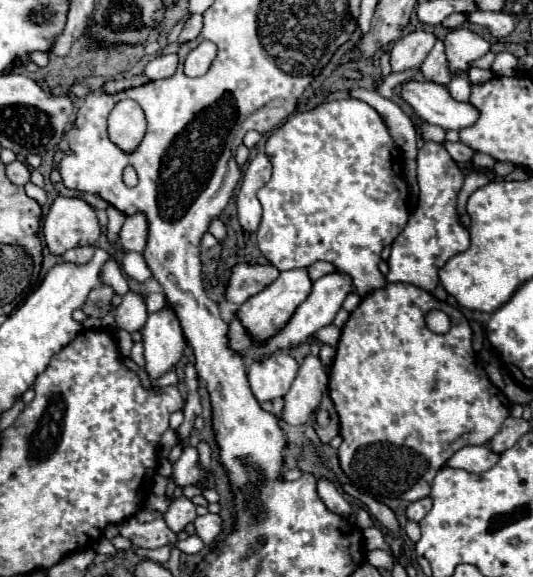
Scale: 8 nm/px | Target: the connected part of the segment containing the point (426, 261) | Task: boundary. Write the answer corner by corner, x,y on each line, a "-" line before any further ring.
428,141
418,151
418,207
414,215
410,215
410,221
406,229
396,237
392,243
392,253
388,257
388,275
386,279
390,283
402,281
410,285
418,285
420,289
426,289
432,293
438,285
438,271
440,267
454,255
462,253
470,245
468,229
464,229
458,223
456,215
456,197
462,189
464,175
448,155
448,151
434,141

